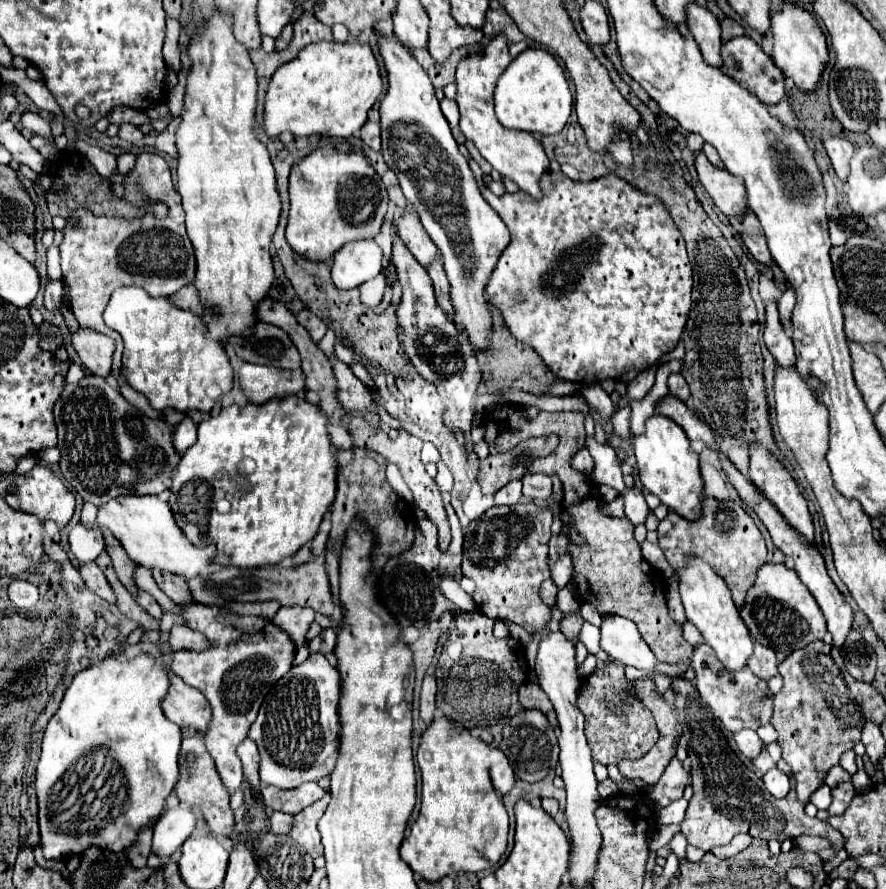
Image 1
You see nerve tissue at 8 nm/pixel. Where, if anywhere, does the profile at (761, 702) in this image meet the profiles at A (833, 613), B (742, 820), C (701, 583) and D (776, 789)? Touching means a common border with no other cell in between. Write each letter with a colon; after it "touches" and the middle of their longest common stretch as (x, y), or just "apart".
A: apart
B: touches (707, 706)
C: touches (719, 660)
D: apart

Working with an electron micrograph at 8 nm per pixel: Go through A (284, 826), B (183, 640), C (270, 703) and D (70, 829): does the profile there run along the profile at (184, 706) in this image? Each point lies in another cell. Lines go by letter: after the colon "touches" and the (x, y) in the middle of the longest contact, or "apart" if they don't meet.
A: apart
B: apart
C: apart
D: touches (162, 704)

